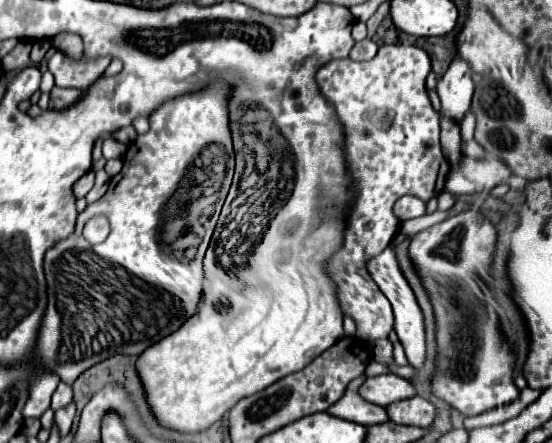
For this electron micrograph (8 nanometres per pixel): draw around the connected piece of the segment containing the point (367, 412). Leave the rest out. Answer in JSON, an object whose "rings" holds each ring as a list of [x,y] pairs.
{"rings":[[[365,376],[359,378],[359,380],[353,380],[349,382],[345,394],[339,398],[339,402],[335,402],[333,406],[329,406],[329,414],[337,416],[337,418],[343,418],[343,420],[351,420],[351,422],[357,422],[361,426],[373,426],[373,424],[381,424],[381,422],[387,422],[389,416],[385,412],[385,408],[381,406],[375,406],[375,404],[369,404],[367,400],[363,400],[359,396],[359,386],[363,384]]]}

